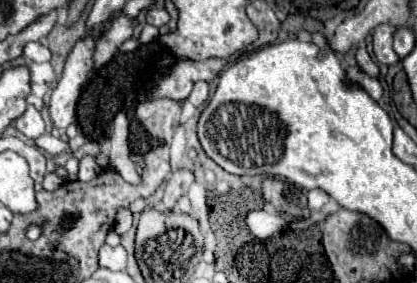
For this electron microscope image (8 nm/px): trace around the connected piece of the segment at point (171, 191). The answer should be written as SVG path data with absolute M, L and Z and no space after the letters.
M179 169L179 171L173 171L173 173L171 173L171 177L169 177L169 181L167 181L165 197L163 197L163 205L165 205L167 209L171 209L171 207L177 203L175 197L181 197L181 195L185 193L185 189L187 189L185 179L187 179L189 183L193 183L193 175L191 175L189 171L185 171L185 169Z

